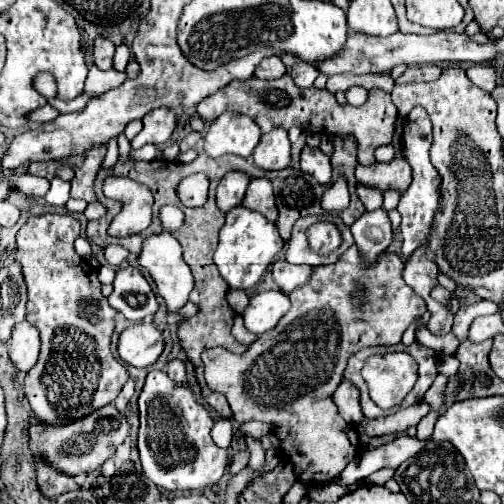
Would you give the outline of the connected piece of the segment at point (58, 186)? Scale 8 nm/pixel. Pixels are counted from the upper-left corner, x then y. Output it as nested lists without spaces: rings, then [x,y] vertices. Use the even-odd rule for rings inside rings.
[[[55,177],[51,180],[51,188],[45,194],[45,200],[51,206],[65,206],[65,202],[70,199],[70,183],[66,183]]]

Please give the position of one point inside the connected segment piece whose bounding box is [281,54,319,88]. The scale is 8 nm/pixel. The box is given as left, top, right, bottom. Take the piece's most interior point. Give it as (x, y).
(304, 74)

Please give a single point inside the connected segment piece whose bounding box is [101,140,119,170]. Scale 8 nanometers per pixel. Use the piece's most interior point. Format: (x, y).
(110, 160)

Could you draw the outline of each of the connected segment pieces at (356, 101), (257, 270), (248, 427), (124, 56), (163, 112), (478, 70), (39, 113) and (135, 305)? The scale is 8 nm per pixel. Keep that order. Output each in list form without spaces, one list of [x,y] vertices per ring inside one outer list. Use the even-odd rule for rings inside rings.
[[[353,86],[347,90],[345,94],[348,104],[360,106],[366,101],[368,93],[369,92],[361,86]]]
[[[235,206],[227,212],[227,222],[219,232],[219,248],[215,252],[215,264],[221,276],[231,288],[247,290],[257,284],[265,270],[273,264],[275,256],[283,250],[285,240],[279,236],[277,226],[263,218],[259,212],[251,212],[245,206]]]
[[[247,422],[247,424],[239,426],[239,432],[241,432],[241,436],[251,436],[251,438],[261,440],[263,436],[267,436],[271,432],[271,426],[261,424],[261,422]]]
[[[125,42],[119,44],[119,46],[117,46],[117,52],[115,52],[113,68],[117,68],[117,70],[125,70],[125,66],[127,66],[127,62],[129,62],[129,54],[131,54],[129,46],[127,46]]]
[[[157,108],[143,118],[143,130],[131,140],[133,148],[141,148],[143,144],[165,144],[177,126],[175,112],[169,108]]]
[[[467,66],[467,76],[471,82],[475,82],[479,88],[491,92],[497,86],[497,70],[493,66]]]
[[[45,104],[43,108],[37,108],[35,112],[31,112],[31,120],[33,122],[51,122],[51,120],[55,120],[59,116],[59,112],[57,112],[57,108],[51,108],[49,104]]]
[[[125,266],[115,272],[113,292],[107,300],[131,322],[141,322],[145,316],[153,316],[157,312],[157,300],[149,282],[133,266]]]

